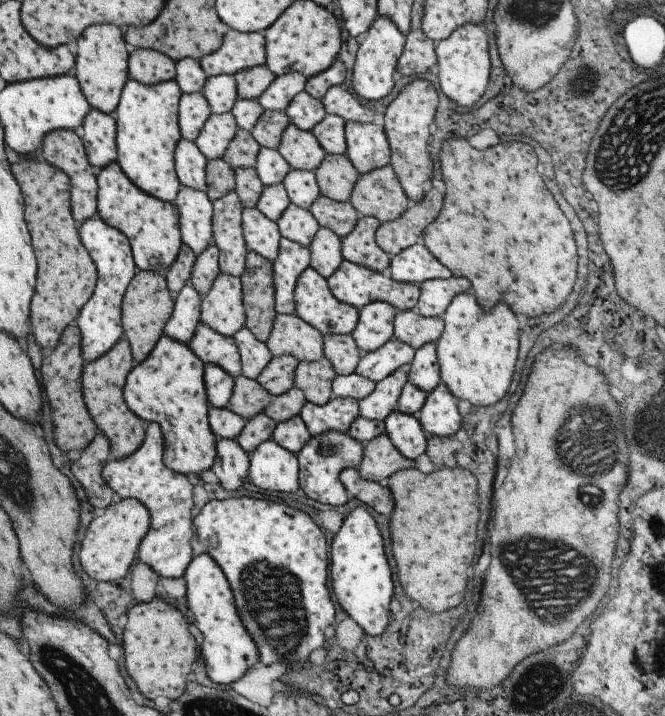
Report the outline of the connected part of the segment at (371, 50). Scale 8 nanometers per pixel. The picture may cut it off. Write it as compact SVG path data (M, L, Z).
M379 16L370 26L364 42L359 45L352 76L352 86L362 98L377 101L390 94L394 88L394 72L405 46L405 34L402 33L390 17Z

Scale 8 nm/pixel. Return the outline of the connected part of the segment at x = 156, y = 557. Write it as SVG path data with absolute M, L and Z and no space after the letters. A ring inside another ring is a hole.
M157 422L148 424L145 430L145 437L140 448L125 459L114 459L108 461L108 464L101 472L103 481L114 491L120 499L133 498L139 500L149 510L151 523L149 531L141 540L138 558L143 563L149 564L161 577L170 577L177 579L184 576L187 566L194 558L190 540L194 536L192 530L193 518L195 515L194 507L194 487L185 474L174 472L167 467L163 461L165 442L161 426Z

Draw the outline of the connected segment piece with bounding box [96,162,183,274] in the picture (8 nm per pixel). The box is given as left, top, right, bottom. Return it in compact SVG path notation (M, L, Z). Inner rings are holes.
M116 162L97 169L97 217L116 228L128 238L134 263L138 270L164 274L178 258L183 246L179 230L179 209L174 203L149 196L137 188Z

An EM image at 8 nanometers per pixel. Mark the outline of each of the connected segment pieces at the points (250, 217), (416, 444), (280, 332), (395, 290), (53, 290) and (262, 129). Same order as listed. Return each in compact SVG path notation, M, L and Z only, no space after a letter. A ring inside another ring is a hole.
M244 207L241 222L248 250L274 263L282 238L277 222L269 220L257 207Z
M402 411L391 412L385 420L385 433L392 444L409 459L416 459L427 449L427 438L424 437L418 417Z
M295 313L276 314L266 344L274 357L292 355L309 363L324 356L323 334Z
M343 260L337 271L327 278L327 285L340 302L355 306L358 310L374 301L386 301L398 311L416 309L420 294L420 287L416 283L401 283L392 277L388 278L382 273L346 260Z
M33 156L12 164L12 174L24 194L24 218L38 258L38 284L30 306L30 322L37 343L42 348L54 348L63 330L76 322L82 307L90 300L97 283L97 268L81 242L78 224L72 216L69 176Z
M265 111L251 134L260 147L279 149L282 134L289 124L285 112Z

